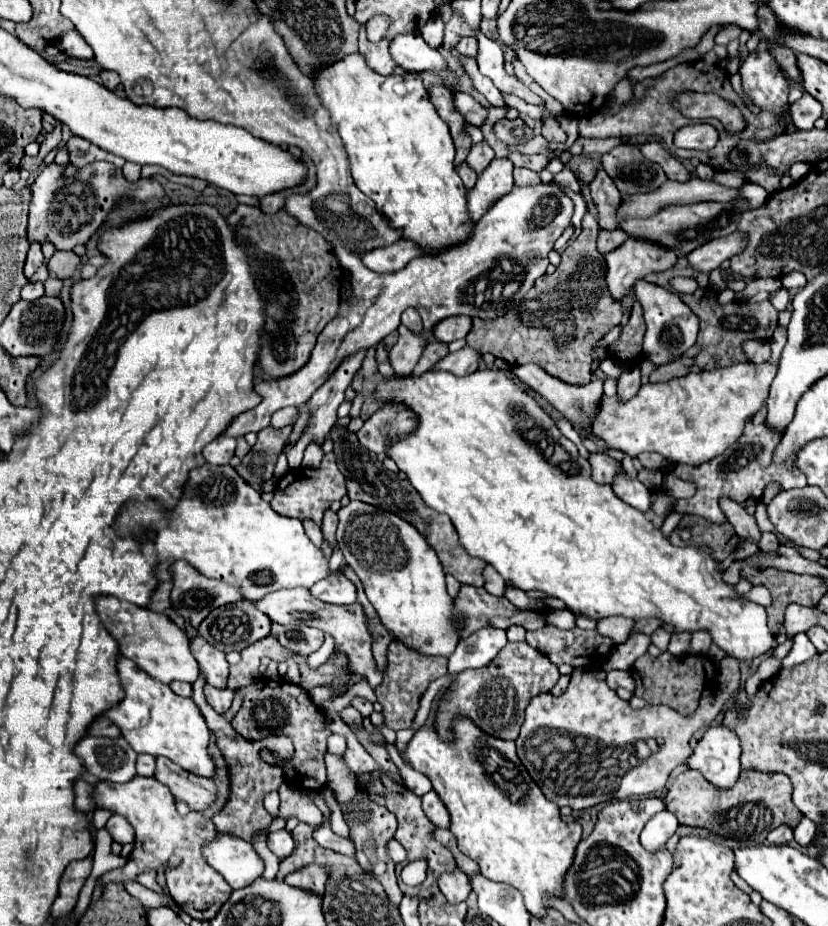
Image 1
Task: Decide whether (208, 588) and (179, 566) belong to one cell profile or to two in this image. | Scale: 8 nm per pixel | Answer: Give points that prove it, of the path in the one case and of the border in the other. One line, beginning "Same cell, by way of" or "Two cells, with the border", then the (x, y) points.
Same cell, by way of (194, 577)

